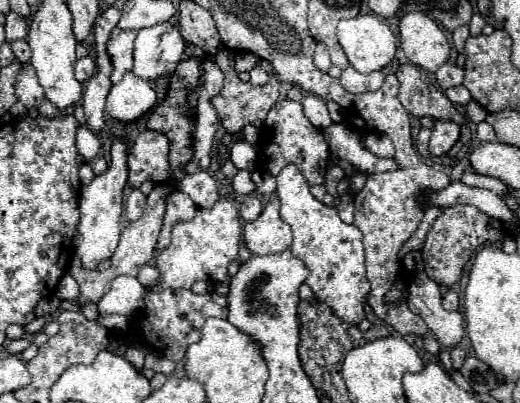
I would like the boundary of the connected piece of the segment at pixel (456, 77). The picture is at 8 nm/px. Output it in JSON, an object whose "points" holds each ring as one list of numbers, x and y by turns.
{"points":[[444,63,434,75,436,75,438,85,440,85,444,91,450,89,450,87,462,85,462,81,464,81,464,71,462,71,460,67,452,65,452,63]]}

